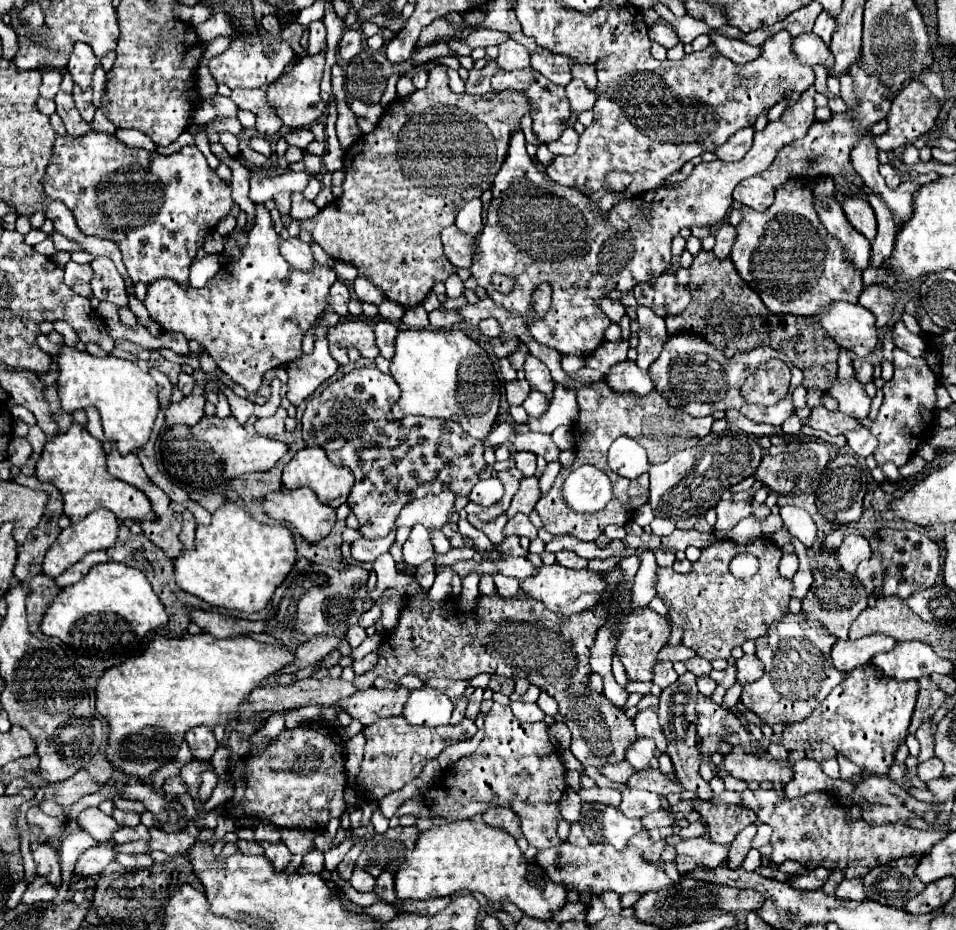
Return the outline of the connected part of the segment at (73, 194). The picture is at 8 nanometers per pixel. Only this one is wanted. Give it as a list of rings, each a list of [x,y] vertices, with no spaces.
[[[88,133],[82,137],[58,135],[44,173],[44,191],[50,199],[62,201],[72,211],[76,225],[84,235],[110,239],[120,247],[124,265],[134,283],[152,283],[162,277],[184,283],[198,249],[204,245],[204,239],[234,205],[230,183],[220,179],[208,167],[196,145],[182,147],[178,153],[164,157],[154,151],[130,149],[114,135],[104,133]]]

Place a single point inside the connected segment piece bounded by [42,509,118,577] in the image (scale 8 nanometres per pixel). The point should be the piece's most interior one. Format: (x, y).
(98, 530)

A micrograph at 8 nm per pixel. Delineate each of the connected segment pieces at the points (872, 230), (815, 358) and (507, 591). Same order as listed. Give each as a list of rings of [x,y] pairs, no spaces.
[[[844,197],[842,209],[848,217],[848,221],[854,225],[856,231],[860,231],[868,241],[876,237],[876,217],[872,207],[862,197]]]
[[[700,251],[694,257],[690,267],[690,283],[692,301],[684,309],[684,313],[676,317],[666,317],[666,327],[670,333],[692,331],[706,337],[716,349],[720,349],[726,357],[732,357],[740,351],[750,351],[760,345],[770,345],[772,349],[788,355],[792,363],[802,369],[804,381],[802,387],[812,389],[818,387],[828,391],[828,387],[836,379],[836,359],[840,347],[820,329],[820,325],[812,325],[810,317],[796,317],[790,313],[774,315],[770,313],[762,299],[746,285],[746,281],[736,273],[732,261],[726,257],[720,261],[712,251]]]
[[[492,575],[492,579],[494,579],[494,585],[496,585],[498,593],[504,599],[510,599],[510,597],[516,597],[518,595],[518,591],[520,591],[520,581],[518,579],[504,577],[504,575]]]

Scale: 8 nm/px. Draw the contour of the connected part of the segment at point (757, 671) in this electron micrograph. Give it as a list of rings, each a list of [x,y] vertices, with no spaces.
[[[744,655],[736,661],[736,683],[746,685],[760,679],[764,673],[764,665],[758,661],[756,655]]]

